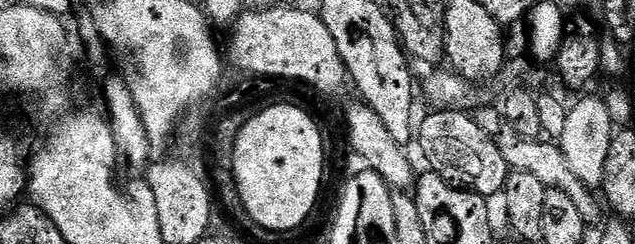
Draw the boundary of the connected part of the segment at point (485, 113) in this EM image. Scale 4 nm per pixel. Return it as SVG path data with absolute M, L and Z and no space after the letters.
M494 109L473 110L472 116L476 124L494 140L496 147L500 147L500 155L504 155L504 163L508 163L510 170L515 173L527 173L535 179L540 179L547 189L564 191L564 195L568 195L568 199L572 199L573 205L580 210L580 215L587 227L603 224L604 205L599 194L580 181L579 176L572 171L571 164L568 163L558 143L549 139L525 141L512 126L507 125L505 116L499 110L498 113Z

